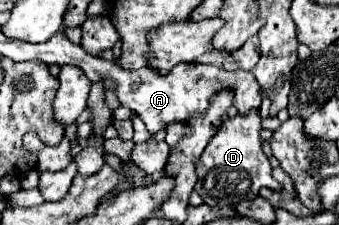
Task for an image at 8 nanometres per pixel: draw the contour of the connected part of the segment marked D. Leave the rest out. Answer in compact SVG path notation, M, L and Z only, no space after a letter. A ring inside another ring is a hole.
M248 113L248 115L236 115L234 119L224 119L218 125L216 135L210 139L204 153L196 159L196 193L204 199L210 207L226 207L236 205L240 201L252 201L258 197L258 191L262 187L268 187L272 191L282 191L282 185L272 179L272 167L268 157L262 153L262 141L260 141L260 115Z

